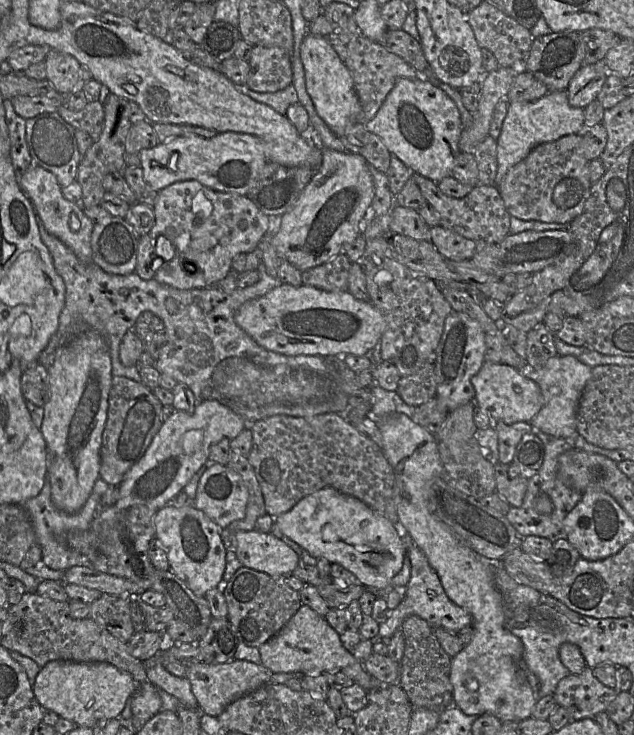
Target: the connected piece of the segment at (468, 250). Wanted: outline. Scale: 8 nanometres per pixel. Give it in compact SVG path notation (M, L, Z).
M441 226L430 228L430 242L446 260L469 260L476 254L474 241Z

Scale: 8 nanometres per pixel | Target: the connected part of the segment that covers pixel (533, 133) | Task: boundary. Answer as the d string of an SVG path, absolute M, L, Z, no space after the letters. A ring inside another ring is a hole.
M549 91L534 102L509 103L508 113L496 140L498 167L495 186L498 187L508 171L524 160L534 147L566 135L577 134L584 122L584 109L571 106L566 91Z

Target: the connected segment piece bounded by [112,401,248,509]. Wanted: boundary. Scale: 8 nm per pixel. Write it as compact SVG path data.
M217 401L198 402L192 413L175 411L163 422L142 458L117 486L118 498L112 506L118 509L136 505L152 509L166 506L208 461L213 445L223 438L234 439L247 427L248 423L241 416Z

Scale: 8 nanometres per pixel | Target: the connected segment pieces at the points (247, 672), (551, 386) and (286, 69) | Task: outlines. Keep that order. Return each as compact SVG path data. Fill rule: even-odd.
M232 660L222 664L193 663L187 665L187 676L198 702L198 709L218 717L236 699L270 683L273 672L263 665L244 660Z
M557 355L542 367L534 368L532 373L520 369L523 375L538 384L543 399L542 408L530 421L531 426L557 438L566 439L577 434L575 430L579 400L591 376L591 370L591 367L572 355Z
M252 45L247 86L260 93L274 93L292 85L290 53L279 47Z

